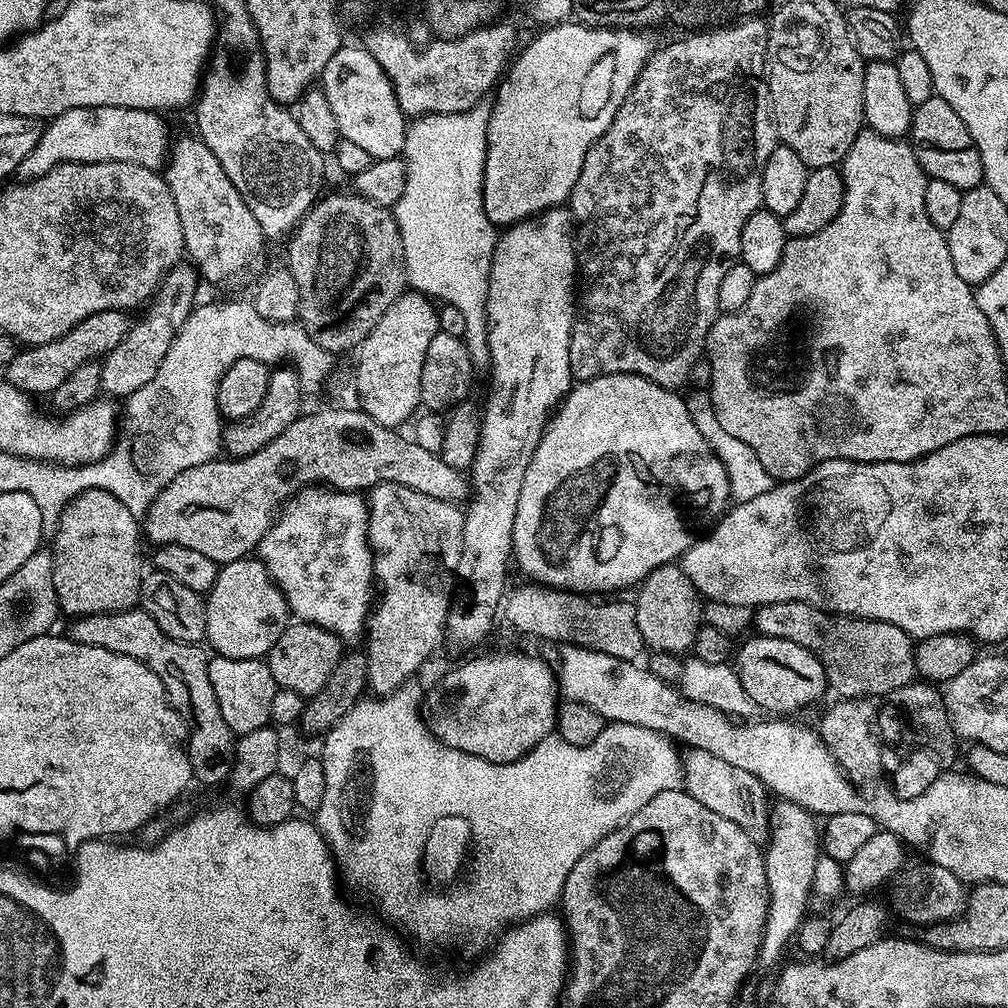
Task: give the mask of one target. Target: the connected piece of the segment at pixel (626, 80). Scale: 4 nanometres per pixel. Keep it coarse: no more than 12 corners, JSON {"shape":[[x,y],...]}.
{"shape":[[545,27],[494,89],[482,202],[503,230],[569,203],[653,54]]}

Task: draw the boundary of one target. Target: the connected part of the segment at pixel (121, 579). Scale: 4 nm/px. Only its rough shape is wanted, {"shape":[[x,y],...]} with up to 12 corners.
{"shape":[[104,490],[64,507],[50,583],[65,617],[139,605],[142,528]]}

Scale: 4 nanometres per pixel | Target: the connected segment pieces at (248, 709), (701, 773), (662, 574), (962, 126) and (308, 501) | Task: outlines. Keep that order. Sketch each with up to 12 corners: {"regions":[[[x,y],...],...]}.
{"regions":[[[213,655],[210,686],[233,734],[269,727],[267,662]],[[701,748],[683,753],[683,791],[751,840],[770,835],[770,793]],[[679,563],[638,585],[638,630],[652,652],[691,649],[702,597]],[[934,94],[913,107],[910,143],[925,176],[984,183],[966,122]],[[303,488],[258,558],[341,641],[374,604],[368,501]]]}

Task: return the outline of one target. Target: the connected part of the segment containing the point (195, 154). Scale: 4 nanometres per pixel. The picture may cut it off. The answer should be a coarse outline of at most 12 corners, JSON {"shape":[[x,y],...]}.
{"shape":[[203,140],[162,172],[203,283],[251,285],[266,237]]}

